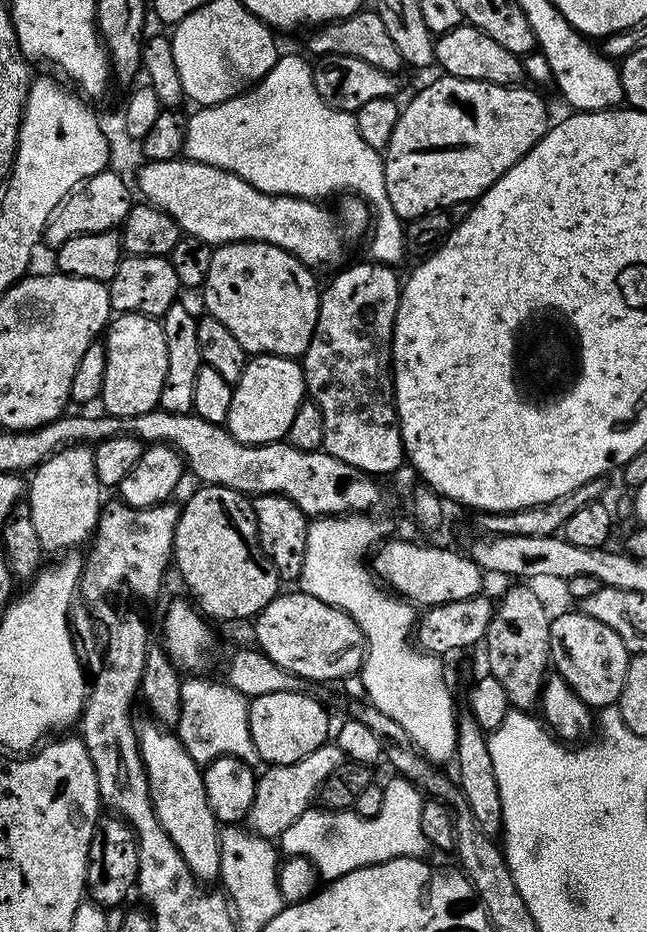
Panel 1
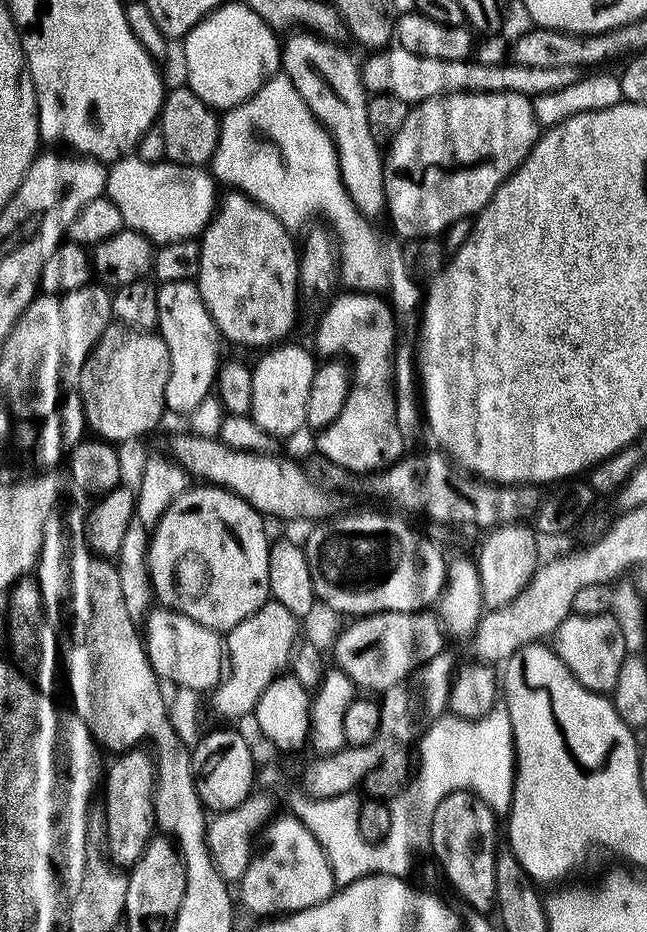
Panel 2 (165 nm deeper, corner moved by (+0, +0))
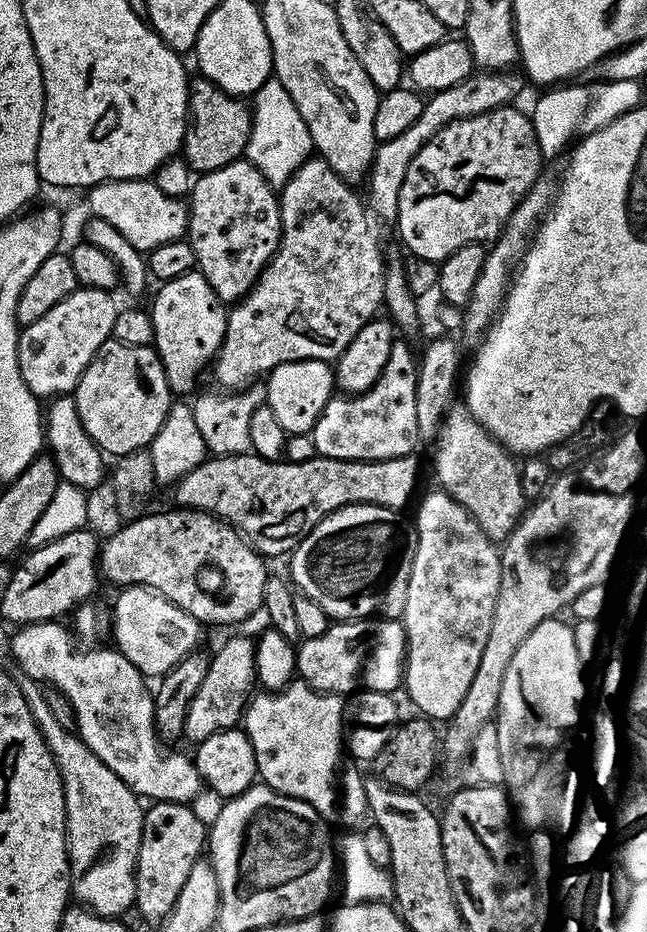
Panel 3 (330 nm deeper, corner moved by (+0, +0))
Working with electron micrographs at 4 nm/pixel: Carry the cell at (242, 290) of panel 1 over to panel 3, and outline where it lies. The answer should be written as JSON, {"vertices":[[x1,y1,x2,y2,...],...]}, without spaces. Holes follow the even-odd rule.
{"vertices":[[246,158,218,170,199,173,187,197,186,239,196,255,196,268,219,300,244,299,280,245,280,202,273,185]]}

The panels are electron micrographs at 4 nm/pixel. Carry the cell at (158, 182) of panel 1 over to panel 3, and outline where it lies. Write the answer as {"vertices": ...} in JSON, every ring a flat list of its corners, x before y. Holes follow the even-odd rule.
{"vertices":[[148,178,138,180,107,180,87,189,88,212,110,222,139,252,148,253,162,242,181,239,188,227,188,205,183,199,164,194]]}

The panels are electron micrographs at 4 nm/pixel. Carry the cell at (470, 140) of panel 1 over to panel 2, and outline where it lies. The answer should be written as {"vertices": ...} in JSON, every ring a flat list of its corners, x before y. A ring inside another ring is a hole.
{"vertices":[[459,92,422,101,409,111,402,130,383,153,387,219,392,219,400,238,439,237,460,218,472,218,481,212,541,135,542,125,536,120,531,99,522,94]]}

